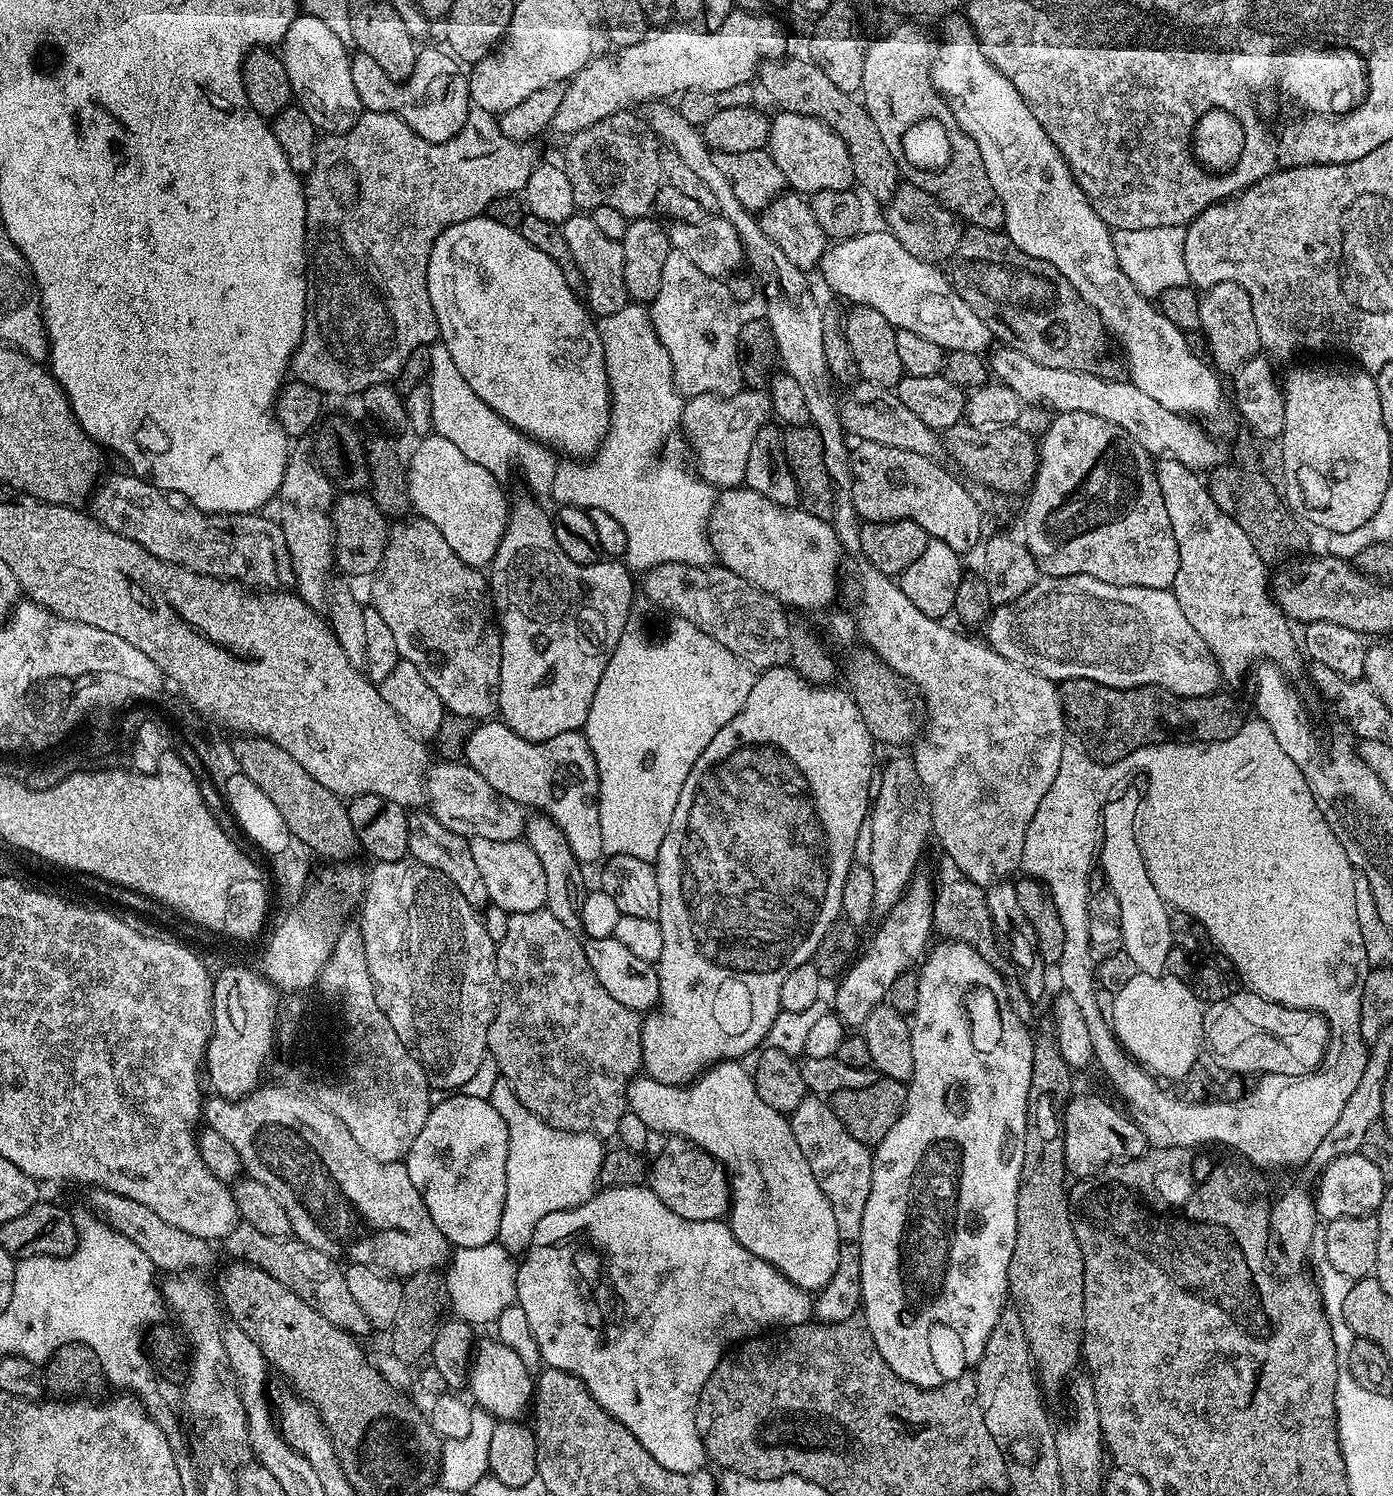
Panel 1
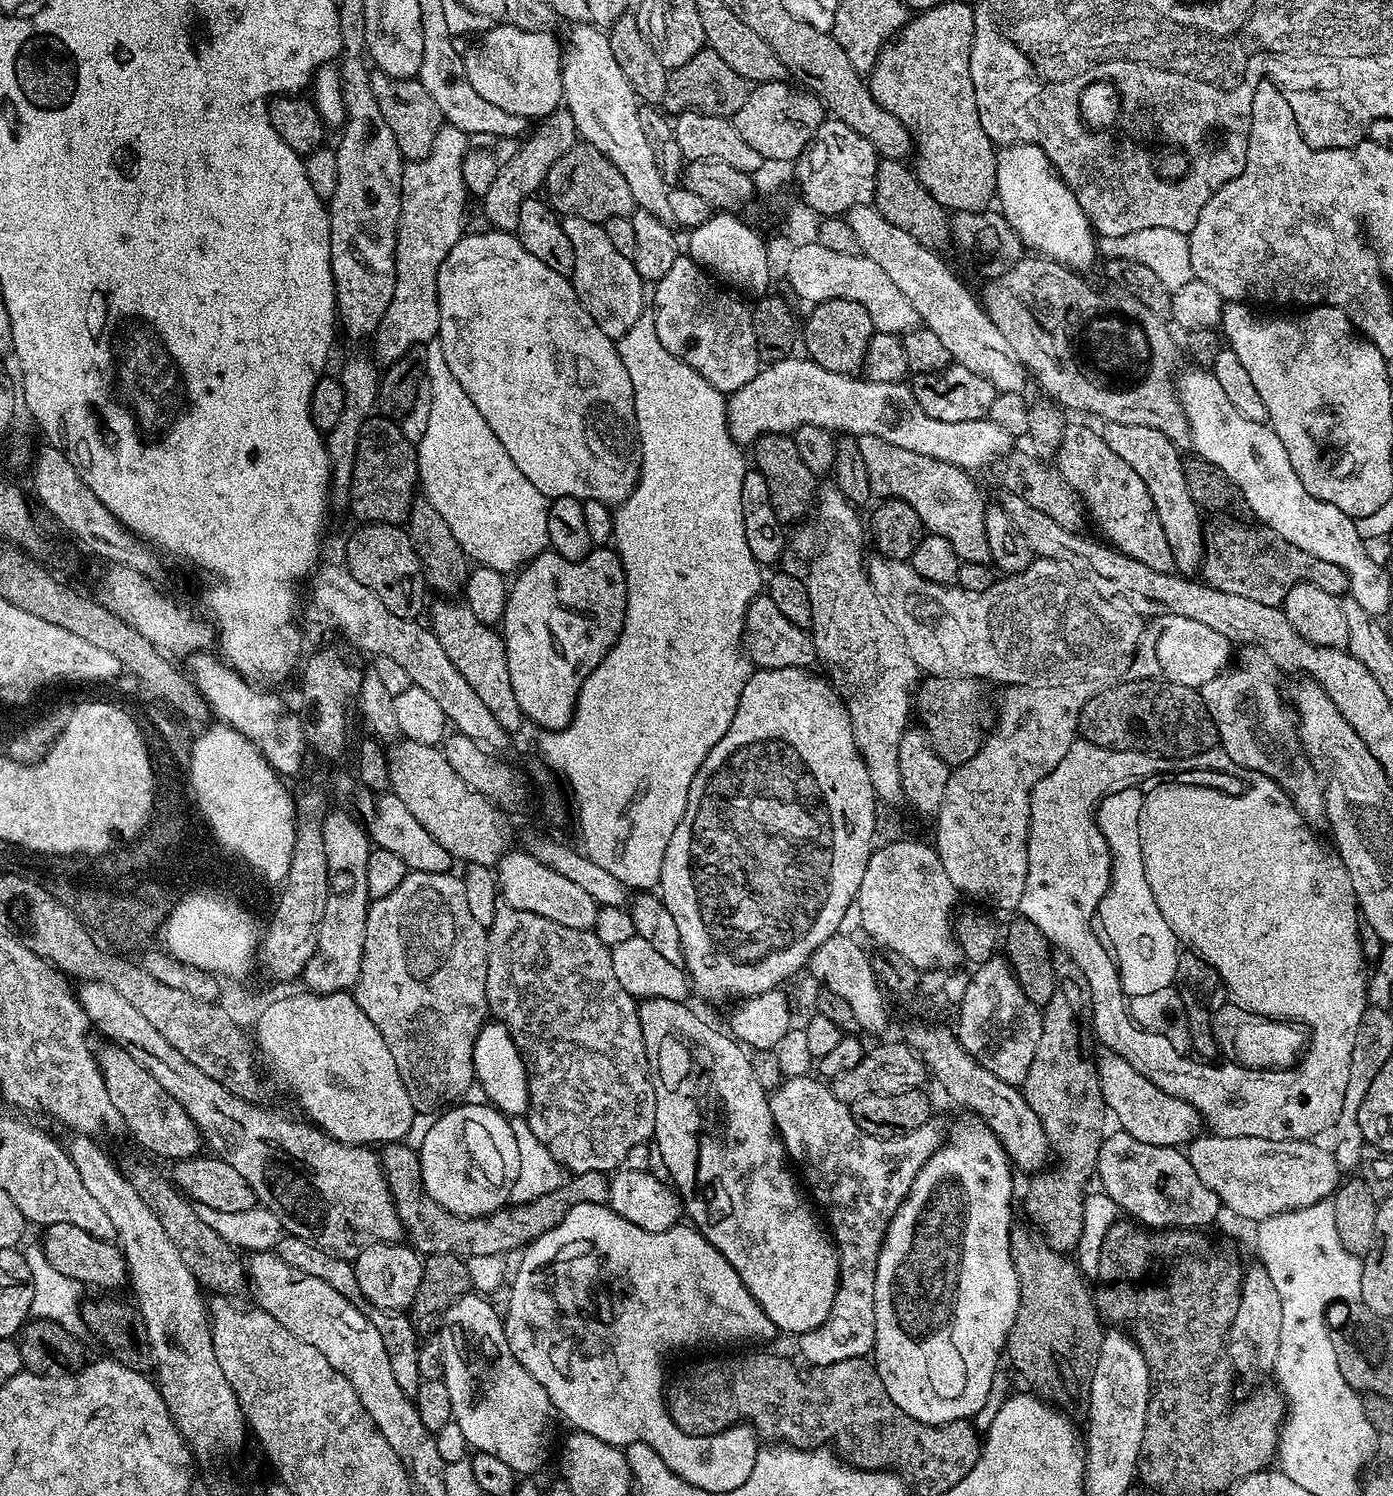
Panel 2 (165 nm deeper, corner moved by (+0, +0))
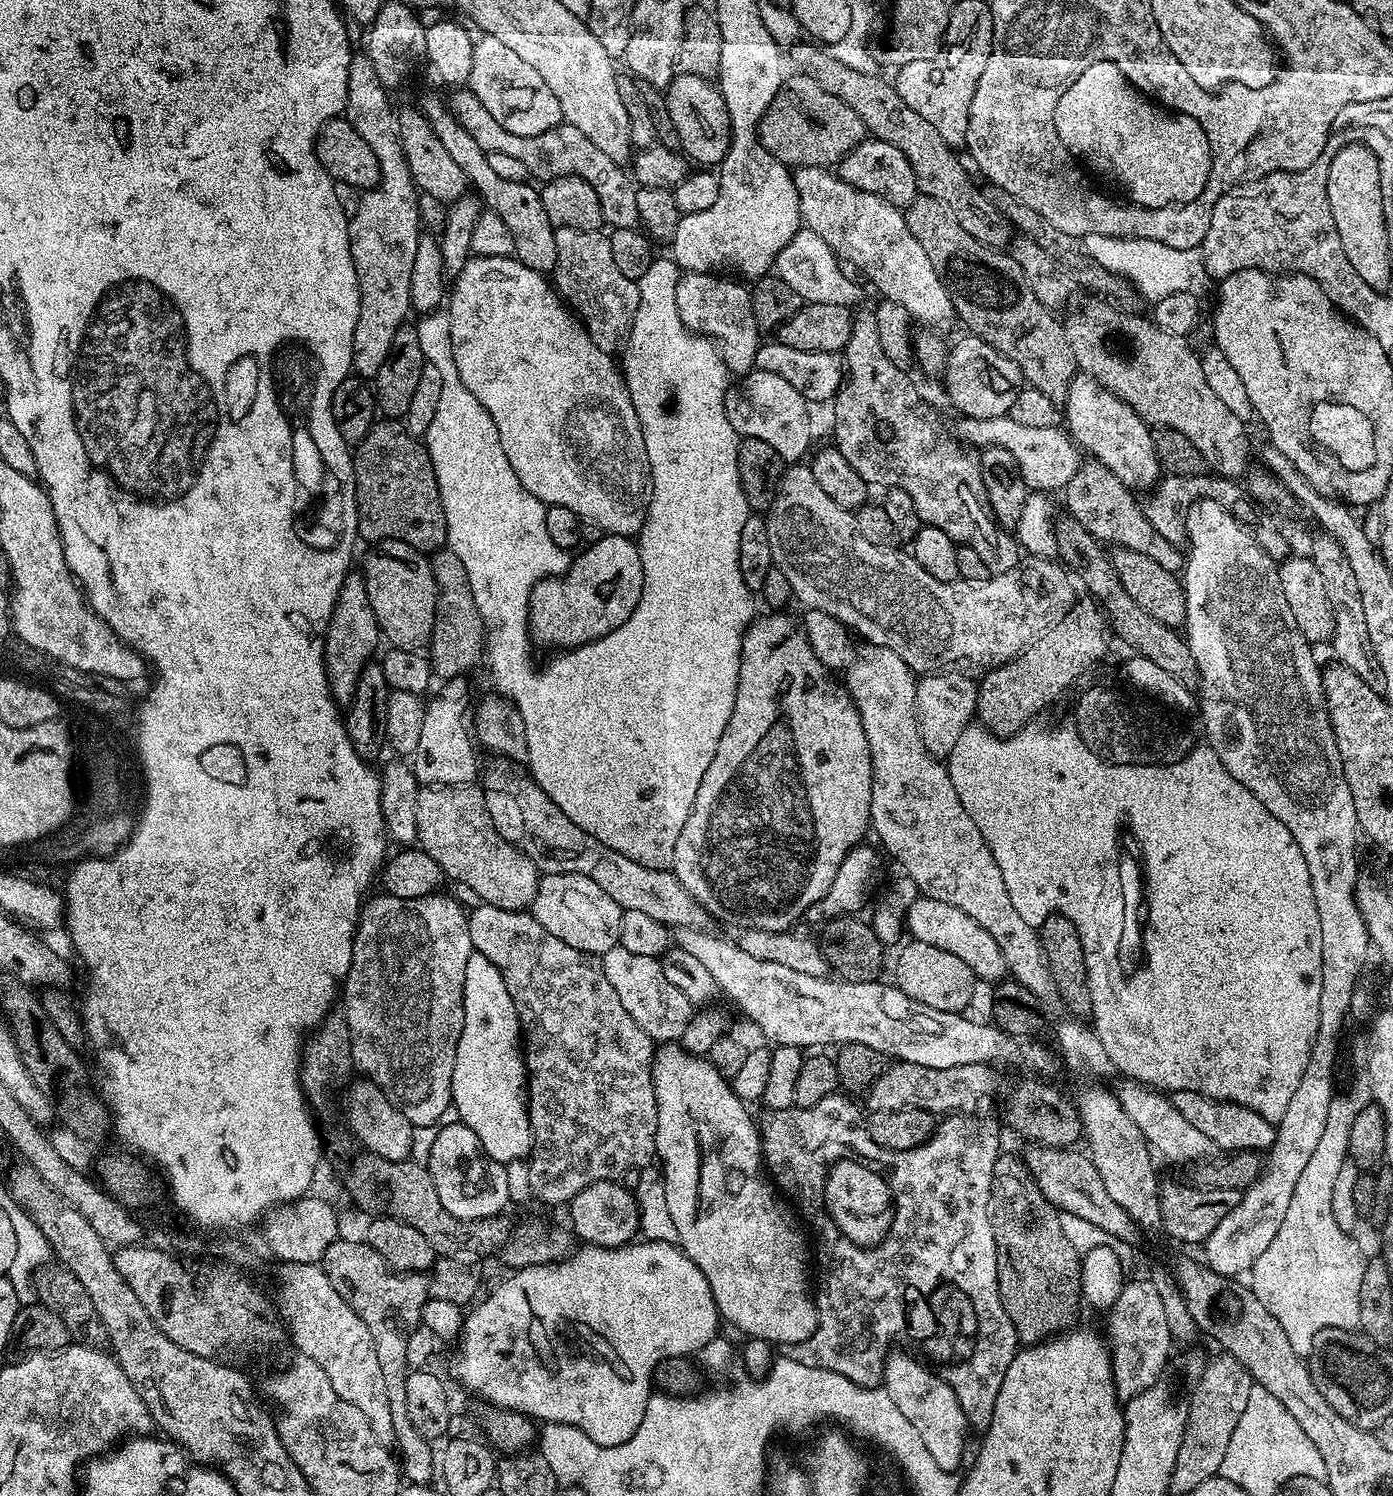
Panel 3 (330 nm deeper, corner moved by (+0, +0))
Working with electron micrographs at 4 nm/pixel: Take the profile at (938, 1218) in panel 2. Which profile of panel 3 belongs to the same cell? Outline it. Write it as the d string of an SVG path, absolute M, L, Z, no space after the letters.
M893 1351L884 1361L882 1387L894 1398L894 1406L902 1410L902 1415L910 1421L910 1426L918 1430L926 1450L930 1450L934 1462L942 1470L956 1472L964 1460L964 1432L969 1431L968 1420L951 1386L939 1375L925 1368L910 1356Z

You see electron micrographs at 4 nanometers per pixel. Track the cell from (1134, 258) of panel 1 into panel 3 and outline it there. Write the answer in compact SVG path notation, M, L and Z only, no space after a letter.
M1090 234L1083 237L1082 243L1086 254L1090 254L1090 258L1094 258L1094 262L1098 262L1098 266L1110 270L1116 276L1124 277L1140 293L1141 297L1148 302L1161 300L1170 294L1186 294L1187 292L1200 294L1203 293L1203 288L1210 283L1203 255L1195 248L1174 250L1174 246L1162 246L1162 242L1154 242L1153 240L1118 240L1115 236L1103 236L1102 234Z

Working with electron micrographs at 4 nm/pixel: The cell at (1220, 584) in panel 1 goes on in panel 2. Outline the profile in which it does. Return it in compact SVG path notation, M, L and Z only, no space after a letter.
M1105 423L1102 428L1105 442L1134 469L1134 474L1146 482L1146 490L1150 490L1150 498L1154 502L1154 510L1158 510L1158 518L1162 522L1162 530L1166 534L1166 542L1170 542L1170 550L1174 554L1176 572L1180 574L1196 574L1201 571L1202 557L1206 551L1204 524L1200 521L1201 509L1190 498L1190 490L1186 490L1186 474L1181 449L1162 430L1154 430L1150 426L1126 426L1125 424Z

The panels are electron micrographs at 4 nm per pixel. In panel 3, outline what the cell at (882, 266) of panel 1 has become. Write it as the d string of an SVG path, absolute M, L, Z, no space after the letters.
M805 228L796 232L794 238L776 256L775 273L789 283L805 303L830 306L855 307L863 287L847 281L839 268L839 257L833 249L819 238L818 234Z

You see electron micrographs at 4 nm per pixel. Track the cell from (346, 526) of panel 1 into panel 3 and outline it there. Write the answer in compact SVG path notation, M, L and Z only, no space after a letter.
M381 540L369 548L372 549L364 556L362 571L381 637L394 648L411 652L427 649L432 643L438 602L429 557L414 546L397 540Z

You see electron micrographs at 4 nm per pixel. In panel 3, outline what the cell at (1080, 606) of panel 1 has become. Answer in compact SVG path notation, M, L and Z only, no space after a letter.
M804 462L785 467L766 519L773 565L790 582L793 597L800 599L805 609L822 610L838 618L857 637L865 636L867 643L894 650L916 674L939 672L959 665L956 664L959 660L988 664L984 666L1008 664L1021 656L1040 633L1056 625L1078 599L1069 573L1052 558L1029 559L1029 564L1021 562L1009 572L989 575L986 582L962 579L938 582L907 551L896 552L895 547L883 548L866 542L858 531L855 515L823 492L811 467Z

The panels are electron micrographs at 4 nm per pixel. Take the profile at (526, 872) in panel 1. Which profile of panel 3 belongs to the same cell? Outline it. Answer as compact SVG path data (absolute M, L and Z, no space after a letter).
M582 874L541 875L530 911L537 922L554 934L554 938L562 938L566 946L574 946L574 950L582 950L590 956L603 957L620 943L618 930L622 927L624 909L602 890L602 886L598 886L598 882L582 878Z

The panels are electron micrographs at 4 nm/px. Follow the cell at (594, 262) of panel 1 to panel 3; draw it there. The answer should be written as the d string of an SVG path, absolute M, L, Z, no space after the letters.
M557 228L558 262L550 276L556 291L583 320L585 330L594 338L594 346L609 354L620 354L628 346L642 288L637 281L619 272L608 236L602 233Z

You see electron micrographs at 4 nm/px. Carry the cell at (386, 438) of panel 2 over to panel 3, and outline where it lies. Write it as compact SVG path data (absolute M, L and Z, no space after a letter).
M387 418L373 423L366 438L355 445L352 465L361 541L397 540L425 554L438 552L447 545L446 514L442 510L432 459L427 447L411 436L403 423Z

